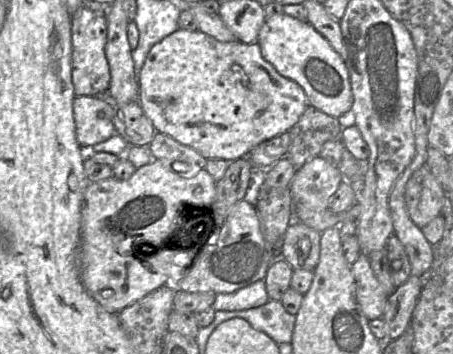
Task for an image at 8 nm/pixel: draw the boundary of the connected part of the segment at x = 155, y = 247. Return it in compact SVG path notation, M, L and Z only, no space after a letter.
M153 159L150 163L143 165L135 170L133 175L128 180L117 180L113 177L90 183L84 195L82 206L82 232L81 232L81 279L87 292L108 312L118 314L130 304L145 297L154 290L165 286L173 285L191 266L194 261L197 251L194 249L196 242L190 244L190 255L184 261L184 256L181 252L164 250L163 246L167 240L174 234L178 233L182 227L183 216L180 212L181 206L212 206L216 195L216 180L208 173L206 169L201 169L189 176L183 176L172 171L168 167L168 160Z

